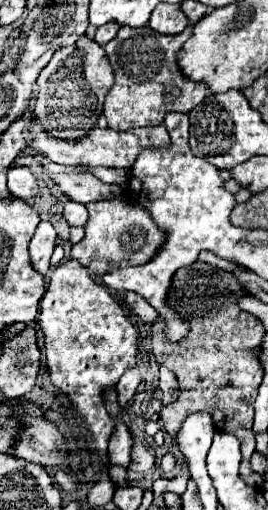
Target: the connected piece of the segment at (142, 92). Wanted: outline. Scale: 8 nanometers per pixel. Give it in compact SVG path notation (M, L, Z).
M123 26L117 32L113 42L105 46L105 56L115 74L115 84L105 98L105 110L103 110L109 128L131 130L131 128L159 126L163 124L165 114L169 112L187 114L201 100L205 100L207 86L185 78L175 62L179 48L185 44L189 36L191 36L191 26L175 36L159 34L149 26L143 28Z

